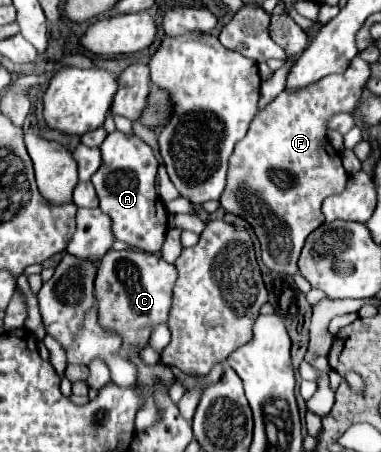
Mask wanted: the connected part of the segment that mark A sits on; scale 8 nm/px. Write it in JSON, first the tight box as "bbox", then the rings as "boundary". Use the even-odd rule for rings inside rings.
{"bbox":[91,132,167,252],"boundary":[[[113,132],[101,144],[103,164],[93,174],[91,182],[99,196],[99,208],[113,220],[113,234],[117,240],[145,252],[159,252],[167,232],[167,212],[155,192],[155,172],[159,162],[151,148],[137,136]]]}

